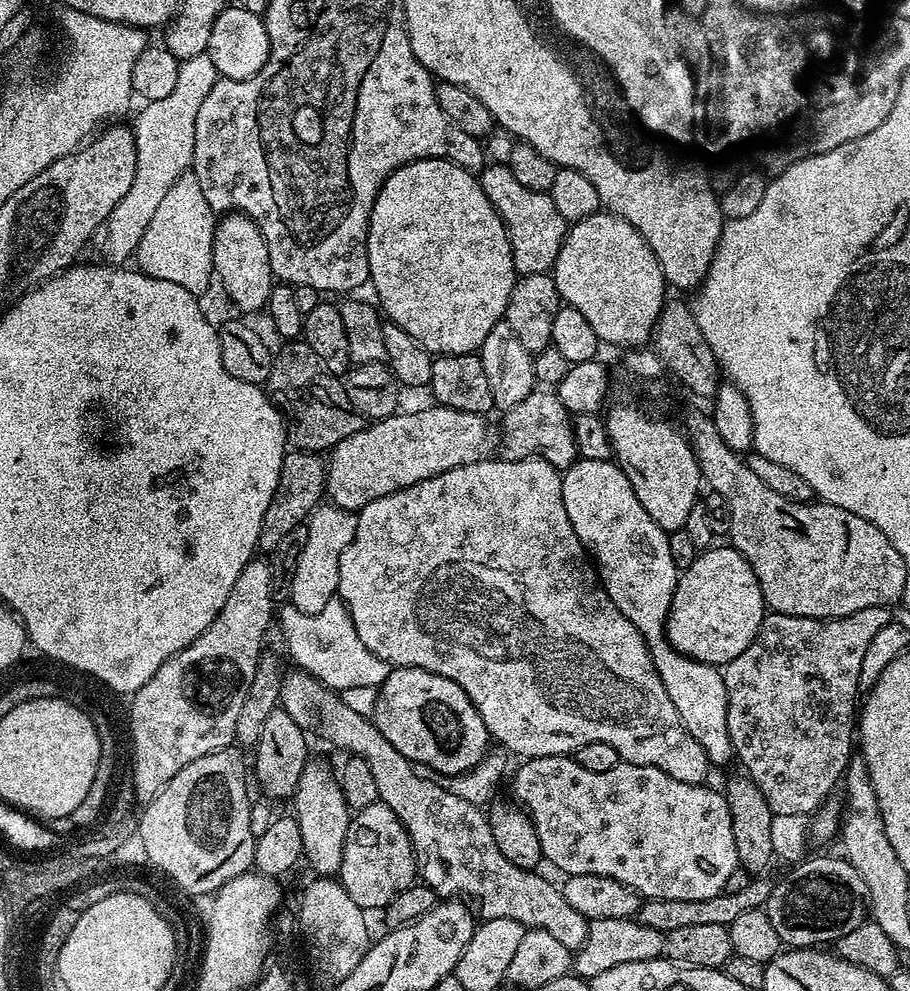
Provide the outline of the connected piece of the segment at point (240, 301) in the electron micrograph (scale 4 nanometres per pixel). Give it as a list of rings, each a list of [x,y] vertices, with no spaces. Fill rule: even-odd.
[[[224,214],[219,217],[214,234],[214,250],[212,251],[212,270],[215,279],[220,280],[224,292],[244,312],[256,312],[265,307],[274,287],[274,277],[270,266],[270,254],[266,250],[266,238],[258,230],[258,226],[250,217],[243,214]]]

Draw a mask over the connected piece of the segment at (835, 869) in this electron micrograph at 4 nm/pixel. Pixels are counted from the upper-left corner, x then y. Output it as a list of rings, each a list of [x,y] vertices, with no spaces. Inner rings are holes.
[[[816,856],[813,860],[804,858],[795,866],[789,867],[790,870],[784,877],[776,880],[766,911],[774,930],[778,930],[781,945],[789,949],[828,946],[842,938],[842,934],[850,934],[850,930],[862,926],[865,920],[869,919],[866,882],[862,882],[858,870],[854,870],[848,860],[836,856]]]

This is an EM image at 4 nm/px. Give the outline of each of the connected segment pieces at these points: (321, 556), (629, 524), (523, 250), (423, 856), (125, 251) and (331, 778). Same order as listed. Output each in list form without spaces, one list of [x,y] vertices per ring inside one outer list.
[[[331,502],[321,503],[308,517],[306,521],[306,546],[302,546],[302,554],[298,554],[298,570],[294,570],[294,586],[290,601],[298,610],[304,611],[308,615],[316,615],[331,599],[338,596],[338,562],[342,558],[346,546],[350,546],[350,542],[354,542],[356,518],[357,513],[339,508],[338,505]]]
[[[577,458],[571,466],[563,469],[562,502],[566,502],[566,518],[570,518],[574,534],[578,534],[585,552],[594,561],[594,567],[610,602],[614,602],[614,606],[618,606],[618,610],[622,610],[622,614],[626,614],[626,618],[634,622],[638,634],[642,634],[650,658],[654,662],[654,670],[658,670],[658,678],[662,678],[662,686],[666,686],[666,694],[670,694],[670,702],[674,702],[674,710],[678,710],[682,726],[688,731],[690,738],[694,738],[694,742],[702,746],[709,765],[733,763],[730,730],[726,726],[728,699],[723,671],[715,664],[703,664],[674,651],[666,639],[664,621],[668,619],[678,575],[674,558],[670,558],[668,533],[657,526],[650,514],[646,514],[642,502],[638,502],[638,494],[634,494],[634,486],[630,486],[630,478],[626,478],[624,471],[612,460]]]
[[[489,163],[479,172],[478,179],[486,198],[490,198],[494,210],[500,215],[508,231],[517,277],[551,273],[556,265],[558,250],[562,250],[564,236],[570,227],[568,221],[562,218],[562,214],[558,214],[551,195],[520,185],[514,179],[514,174],[510,174],[507,163]]]
[[[289,671],[280,683],[280,704],[286,710],[286,714],[290,714],[290,718],[294,718],[294,722],[298,722],[300,728],[305,730],[311,729],[310,727],[317,728],[334,747],[341,748],[344,754],[357,756],[369,763],[370,770],[374,773],[374,783],[378,786],[379,803],[390,806],[390,810],[394,810],[394,814],[402,822],[412,843],[419,879],[431,887],[437,897],[467,898],[480,920],[514,918],[514,922],[522,922],[525,929],[546,930],[546,934],[552,935],[557,942],[562,942],[562,946],[566,946],[569,952],[573,954],[579,952],[582,942],[586,940],[588,921],[566,902],[563,891],[557,885],[555,888],[546,877],[539,876],[541,874],[539,871],[519,868],[514,866],[514,862],[502,858],[502,850],[498,850],[494,842],[483,807],[458,798],[447,786],[435,779],[418,778],[412,769],[412,761],[398,754],[398,750],[394,750],[394,746],[390,746],[390,742],[382,738],[375,723],[365,713],[364,717],[362,713],[355,712],[343,700],[345,698],[343,695],[332,691],[307,672],[293,671]]]
[[[207,53],[183,60],[171,94],[165,98],[147,101],[135,122],[132,122],[136,148],[135,178],[130,184],[130,190],[106,219],[102,234],[105,238],[101,259],[109,267],[121,267],[135,255],[137,244],[151,218],[154,218],[159,203],[177,178],[191,169],[195,119],[198,118],[199,107],[219,79]]]
[[[316,758],[309,759],[302,770],[302,778],[298,778],[294,815],[298,822],[298,830],[302,830],[303,859],[313,868],[317,877],[335,877],[342,866],[342,850],[346,842],[346,830],[350,819],[350,809],[346,798],[342,798],[342,790],[337,777]]]

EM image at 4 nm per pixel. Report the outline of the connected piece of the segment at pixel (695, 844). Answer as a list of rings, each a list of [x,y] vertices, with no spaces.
[[[571,755],[566,756],[534,756],[523,761],[524,764],[516,772],[512,780],[512,792],[515,803],[526,806],[529,819],[532,820],[534,830],[538,834],[540,843],[540,854],[545,861],[548,860],[564,872],[565,877],[577,876],[578,874],[598,874],[602,878],[614,878],[614,882],[622,882],[639,894],[641,897],[653,900],[654,898],[690,898],[701,900],[702,898],[714,898],[720,892],[725,891],[727,879],[739,865],[738,850],[734,846],[734,830],[730,827],[730,810],[728,799],[724,797],[723,791],[716,792],[704,784],[687,784],[678,782],[678,778],[670,778],[662,770],[654,766],[638,766],[637,764],[625,764],[623,762],[614,766],[614,770],[602,770],[602,774],[594,774],[594,770],[586,770],[578,766],[578,762]]]

